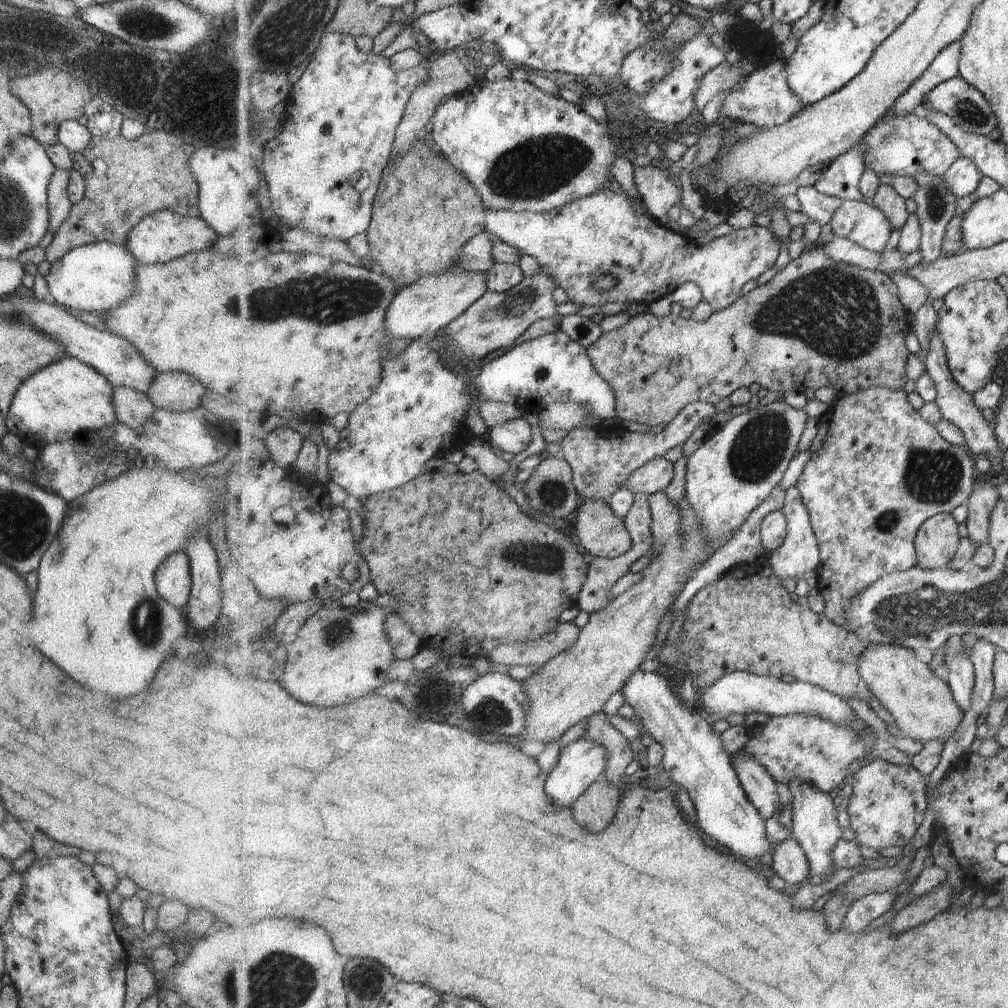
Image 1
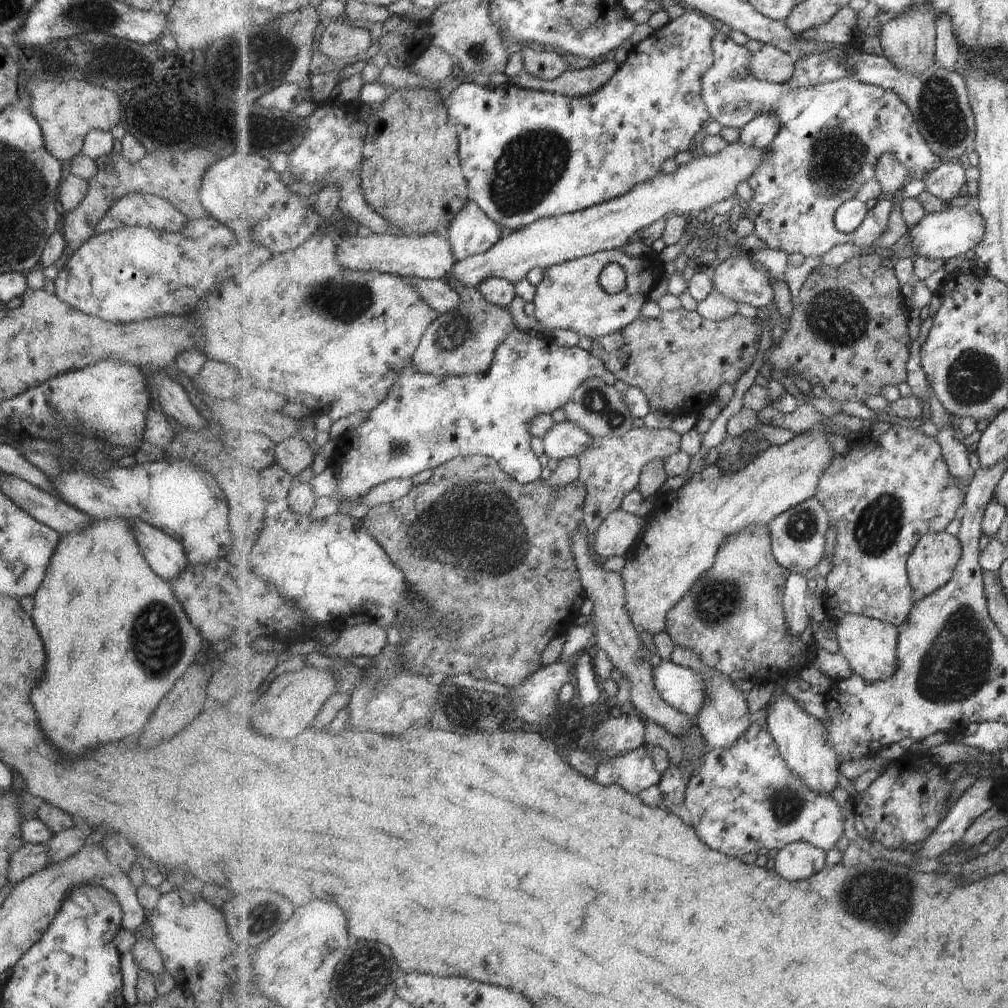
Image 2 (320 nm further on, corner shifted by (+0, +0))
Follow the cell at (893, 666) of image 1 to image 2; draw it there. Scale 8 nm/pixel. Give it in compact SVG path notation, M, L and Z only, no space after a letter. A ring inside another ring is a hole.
M858 614L845 615L835 626L835 636L839 651L849 662L852 672L860 674L865 680L884 681L899 670L900 632L893 624Z

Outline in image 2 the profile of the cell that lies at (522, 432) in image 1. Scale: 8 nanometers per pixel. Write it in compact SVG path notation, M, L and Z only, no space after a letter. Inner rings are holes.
M565 420L557 423L544 437L545 458L577 457L592 444L592 436L581 426Z

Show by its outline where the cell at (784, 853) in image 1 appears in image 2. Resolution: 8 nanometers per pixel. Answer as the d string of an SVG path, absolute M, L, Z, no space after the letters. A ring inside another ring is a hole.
M799 841L788 844L775 857L775 870L787 880L802 881L821 872L827 864L827 851L814 844Z

